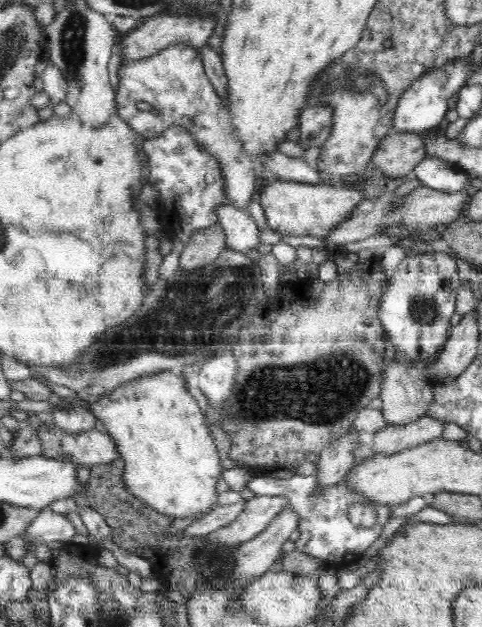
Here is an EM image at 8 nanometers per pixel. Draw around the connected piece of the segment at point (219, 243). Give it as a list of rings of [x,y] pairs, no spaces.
[[[217,224],[203,230],[195,231],[180,244],[179,271],[191,271],[212,263],[223,252],[225,233]]]

